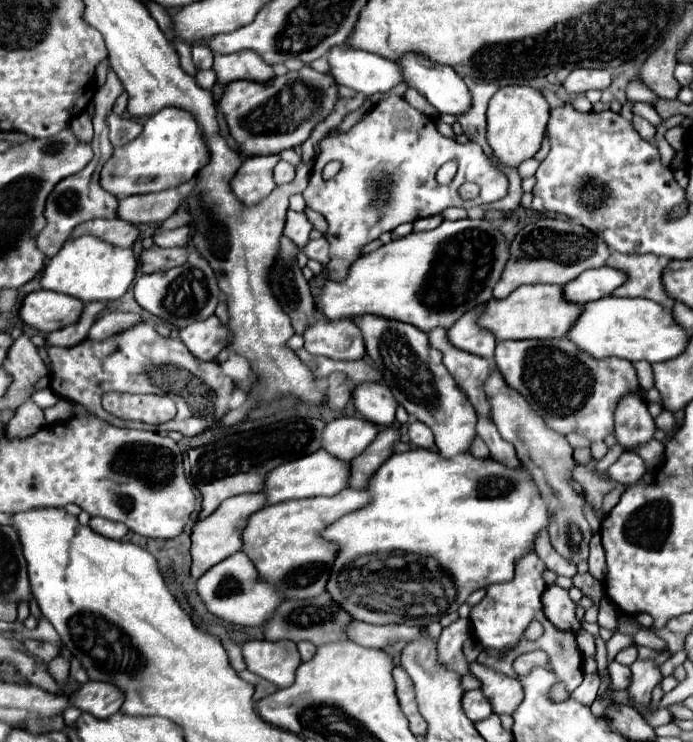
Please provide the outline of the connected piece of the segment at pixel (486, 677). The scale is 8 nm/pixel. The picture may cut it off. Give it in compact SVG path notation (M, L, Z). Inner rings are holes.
M479 661L469 663L469 671L481 679L483 693L491 701L495 713L511 715L513 709L517 709L523 697L523 687L517 679L505 673L499 673L493 667L487 667Z

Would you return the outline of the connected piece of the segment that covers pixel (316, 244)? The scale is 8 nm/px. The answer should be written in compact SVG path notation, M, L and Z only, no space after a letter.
M325 237L315 239L315 241L309 241L309 245L305 245L303 251L305 251L305 255L307 255L309 259L319 261L323 267L327 267L329 261L331 261L331 255L329 255L329 241L327 241Z

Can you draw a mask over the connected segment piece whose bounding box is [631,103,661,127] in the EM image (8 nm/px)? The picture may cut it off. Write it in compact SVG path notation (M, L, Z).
M633 103L633 109L631 109L635 115L643 115L643 117L647 117L655 127L657 125L661 125L661 119L659 119L659 115L655 113L655 109L651 107L651 105L647 105L647 103Z

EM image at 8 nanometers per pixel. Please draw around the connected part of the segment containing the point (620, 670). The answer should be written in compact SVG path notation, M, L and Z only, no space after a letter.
M617 661L609 663L609 675L611 675L611 687L613 689L627 689L631 683L631 670L627 665L621 665Z

